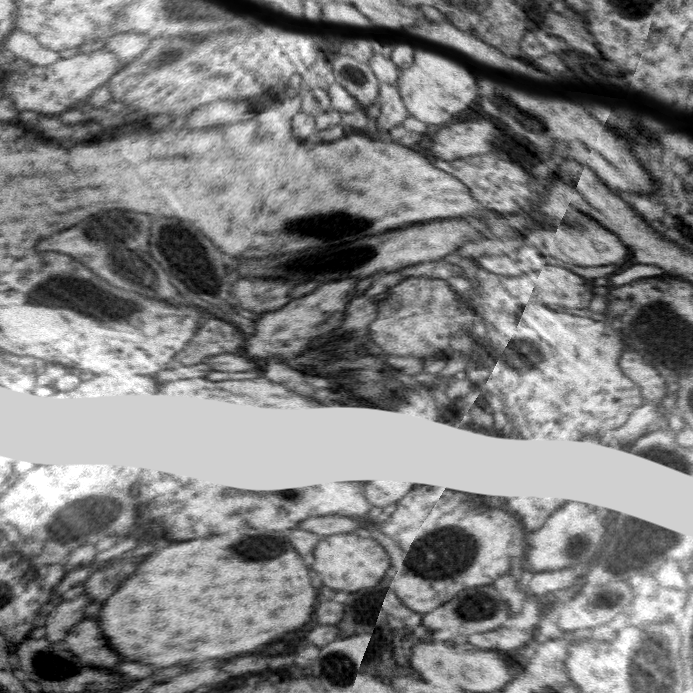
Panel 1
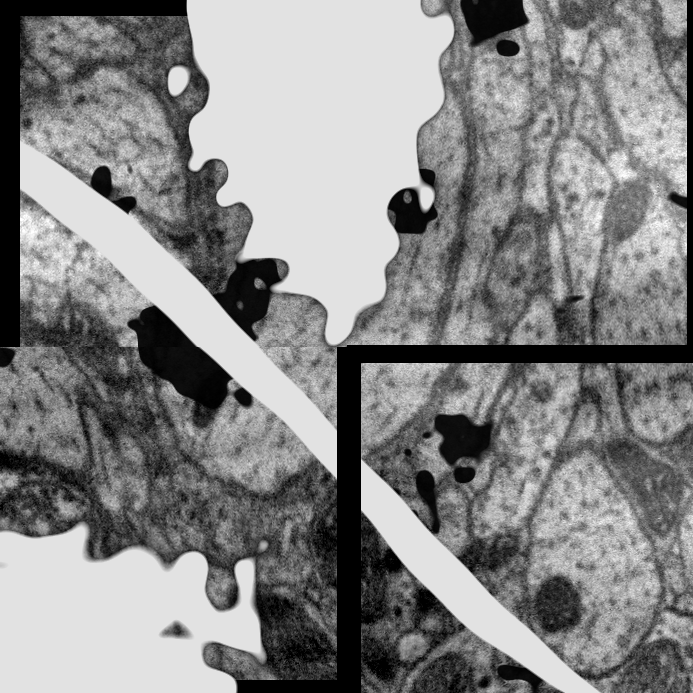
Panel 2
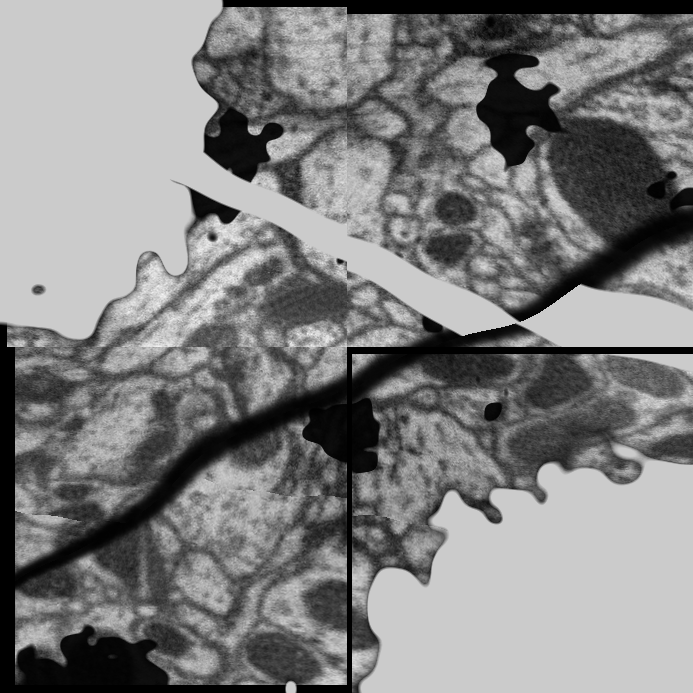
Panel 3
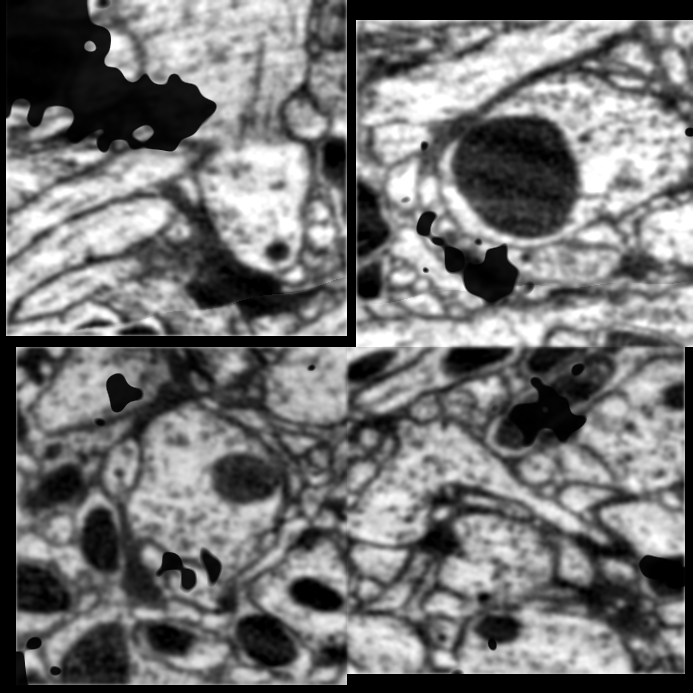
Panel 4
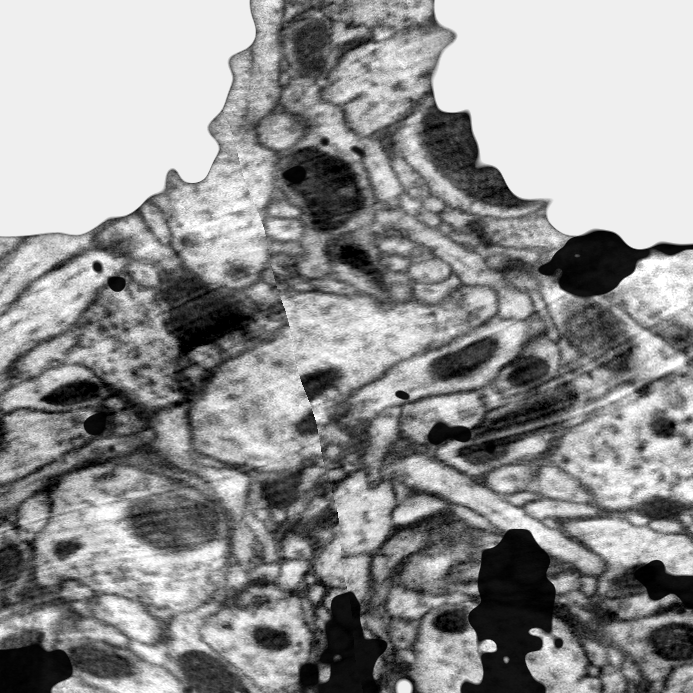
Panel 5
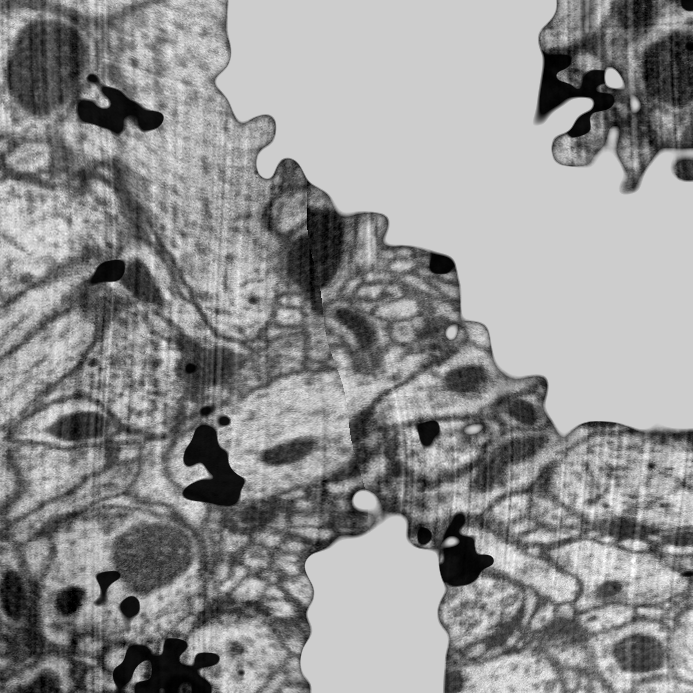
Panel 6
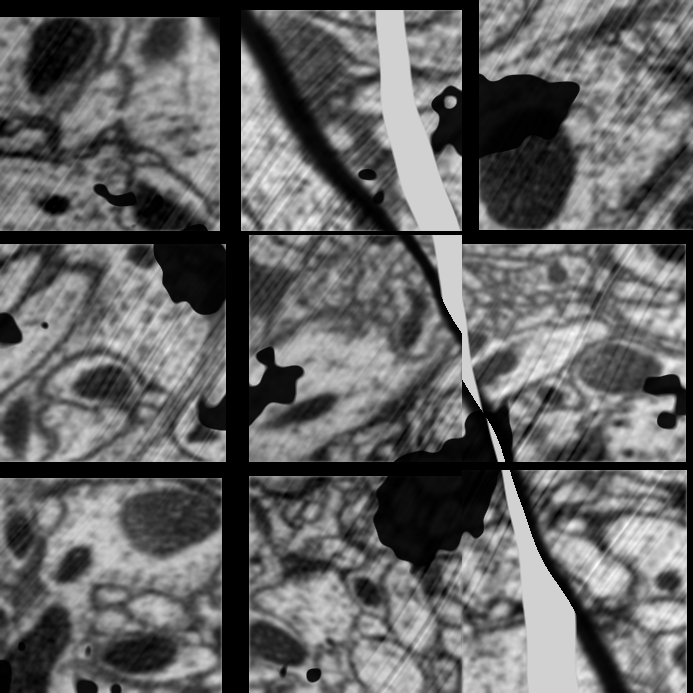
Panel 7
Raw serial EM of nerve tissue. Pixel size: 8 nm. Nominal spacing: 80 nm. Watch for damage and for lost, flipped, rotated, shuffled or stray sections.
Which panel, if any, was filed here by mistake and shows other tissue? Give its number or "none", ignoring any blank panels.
2

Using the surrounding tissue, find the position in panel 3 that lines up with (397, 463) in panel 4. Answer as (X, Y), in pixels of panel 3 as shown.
(402, 463)

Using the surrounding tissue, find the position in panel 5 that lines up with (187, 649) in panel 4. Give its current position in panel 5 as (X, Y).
(109, 669)

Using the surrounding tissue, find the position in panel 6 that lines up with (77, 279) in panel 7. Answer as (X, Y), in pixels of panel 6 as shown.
(64, 336)

